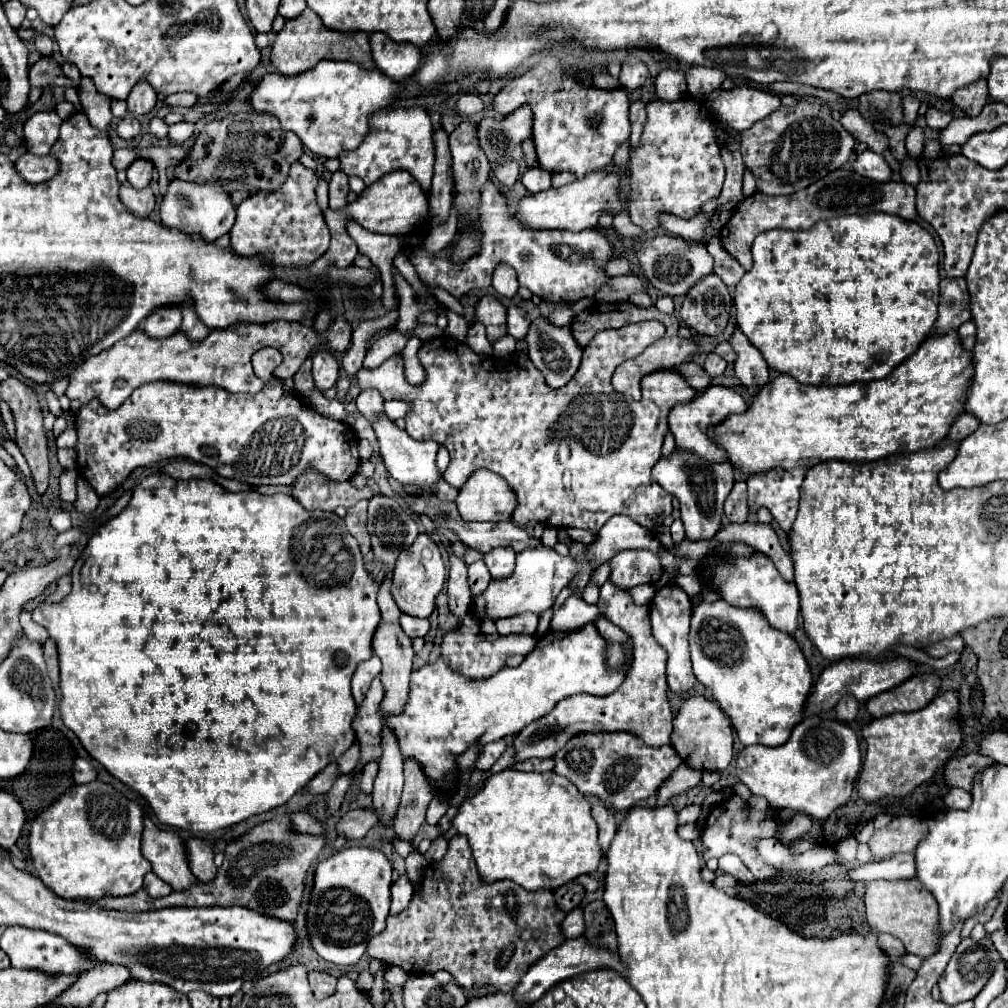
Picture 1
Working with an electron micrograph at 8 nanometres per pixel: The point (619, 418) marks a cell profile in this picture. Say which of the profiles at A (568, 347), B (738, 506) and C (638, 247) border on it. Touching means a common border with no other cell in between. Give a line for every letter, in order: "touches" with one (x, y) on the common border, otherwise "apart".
A: touches (544, 376)
B: apart
C: apart

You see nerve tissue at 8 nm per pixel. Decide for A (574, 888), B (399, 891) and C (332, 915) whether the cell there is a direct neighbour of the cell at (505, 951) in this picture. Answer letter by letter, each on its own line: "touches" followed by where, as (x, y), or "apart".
A: touches (557, 903)
B: touches (406, 906)
C: touches (377, 934)

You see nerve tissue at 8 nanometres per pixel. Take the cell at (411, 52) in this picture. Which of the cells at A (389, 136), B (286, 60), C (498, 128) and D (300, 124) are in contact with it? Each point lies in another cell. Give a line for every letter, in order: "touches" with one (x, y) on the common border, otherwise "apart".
A: apart
B: touches (371, 51)
C: apart
D: touches (389, 77)

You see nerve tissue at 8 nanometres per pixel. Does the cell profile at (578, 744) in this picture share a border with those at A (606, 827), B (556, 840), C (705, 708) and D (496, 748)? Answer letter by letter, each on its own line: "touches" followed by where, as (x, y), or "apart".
A: touches (606, 805)
B: touches (572, 783)
C: touches (677, 752)
D: apart

